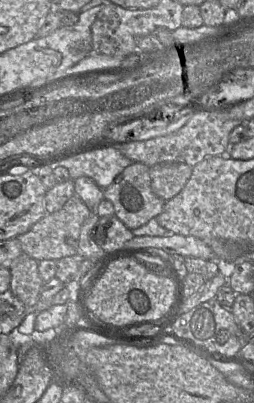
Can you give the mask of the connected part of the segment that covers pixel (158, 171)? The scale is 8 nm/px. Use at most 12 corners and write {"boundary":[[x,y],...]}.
{"boundary":[[185,163],[150,167],[152,191],[165,202],[182,191]]}

